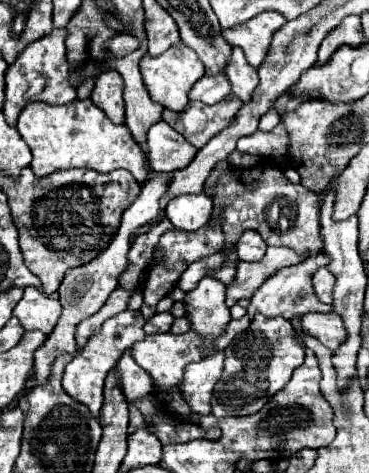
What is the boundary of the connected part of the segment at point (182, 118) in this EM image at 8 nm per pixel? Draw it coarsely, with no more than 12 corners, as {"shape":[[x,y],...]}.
{"shape":[[239,97],[215,105],[193,101],[163,121],[195,147],[223,131],[241,109]]}

